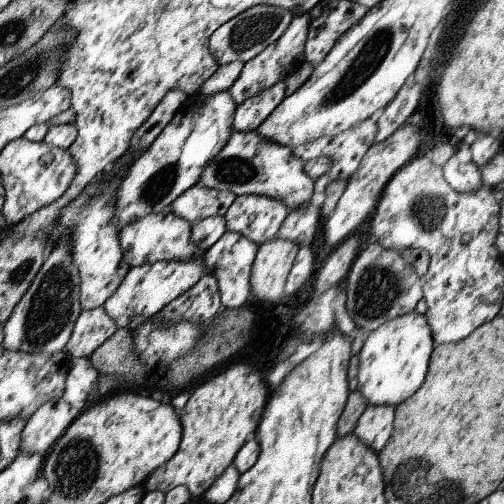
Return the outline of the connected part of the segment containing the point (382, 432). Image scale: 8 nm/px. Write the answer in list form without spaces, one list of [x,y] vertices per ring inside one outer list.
[[[367,405],[353,430],[354,434],[378,454],[392,436],[396,409],[394,405]]]

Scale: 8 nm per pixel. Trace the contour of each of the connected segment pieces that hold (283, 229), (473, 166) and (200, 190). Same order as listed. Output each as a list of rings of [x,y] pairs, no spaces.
[[[311,202],[305,207],[290,210],[278,231],[278,237],[292,239],[299,246],[310,246],[313,236],[318,230],[318,220],[321,215],[321,207],[315,206]]]
[[[456,152],[443,164],[443,175],[450,186],[461,193],[469,193],[484,186],[478,165],[474,161],[466,164],[458,161]]]
[[[196,184],[172,201],[168,209],[194,227],[206,217],[216,215],[224,217],[236,197],[230,191],[206,188],[204,185]]]

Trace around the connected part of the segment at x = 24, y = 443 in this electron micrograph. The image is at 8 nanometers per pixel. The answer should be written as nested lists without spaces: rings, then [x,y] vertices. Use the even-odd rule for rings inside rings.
[[[63,396],[42,404],[27,420],[21,435],[20,451],[47,456],[54,442],[70,426],[75,414],[74,408]]]

